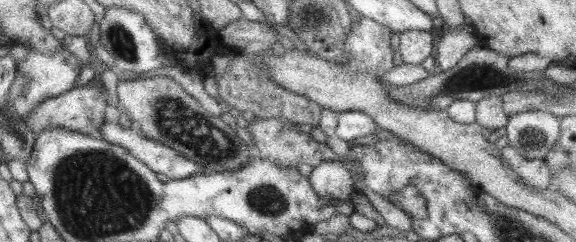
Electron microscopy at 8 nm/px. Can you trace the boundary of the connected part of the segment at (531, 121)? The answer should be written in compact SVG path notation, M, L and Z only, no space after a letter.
M539 110L511 115L505 125L508 145L523 157L543 160L559 136L558 121L559 118Z

